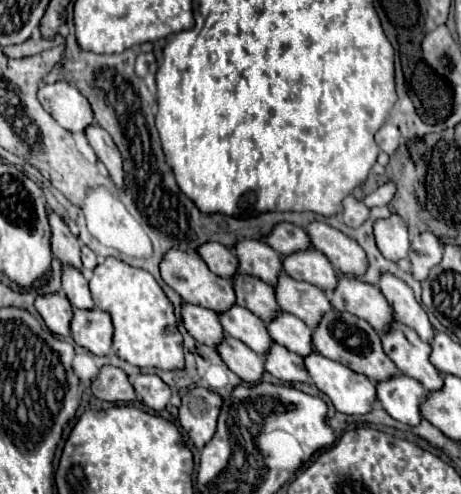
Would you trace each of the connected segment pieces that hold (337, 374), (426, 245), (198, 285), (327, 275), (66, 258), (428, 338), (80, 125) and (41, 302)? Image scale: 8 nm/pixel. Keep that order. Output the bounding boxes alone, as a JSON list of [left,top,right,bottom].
[[305,353,377,415],[411,233,443,281],[161,249,235,313],[283,249,339,293],[49,211,83,269],[379,273,435,345],[39,81,93,133],[35,291,73,337]]

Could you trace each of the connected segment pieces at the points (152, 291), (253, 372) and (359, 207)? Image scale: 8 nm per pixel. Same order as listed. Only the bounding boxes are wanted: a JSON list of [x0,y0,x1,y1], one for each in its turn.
[[89,257,183,369],[217,335,265,385],[343,195,371,229]]

